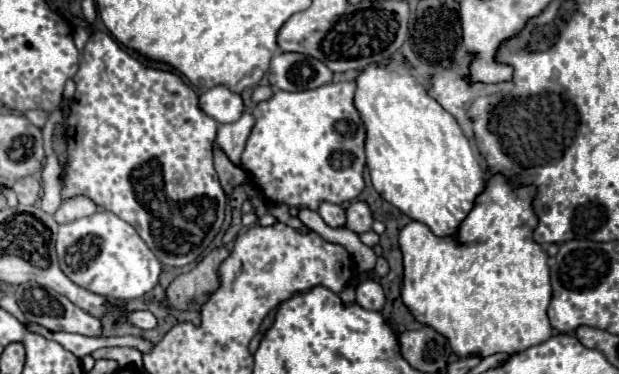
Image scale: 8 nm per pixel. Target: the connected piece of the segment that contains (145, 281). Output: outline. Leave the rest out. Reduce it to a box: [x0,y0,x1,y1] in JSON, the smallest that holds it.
[56,211,162,301]

